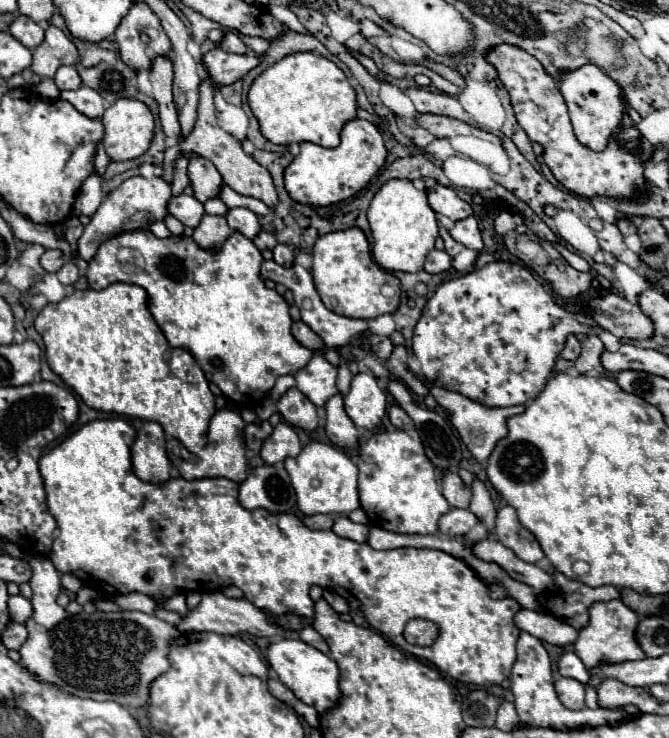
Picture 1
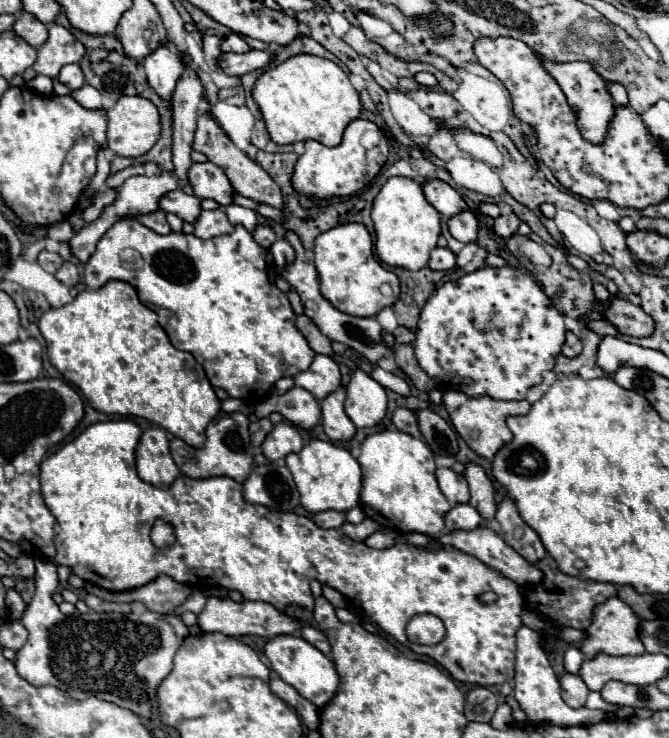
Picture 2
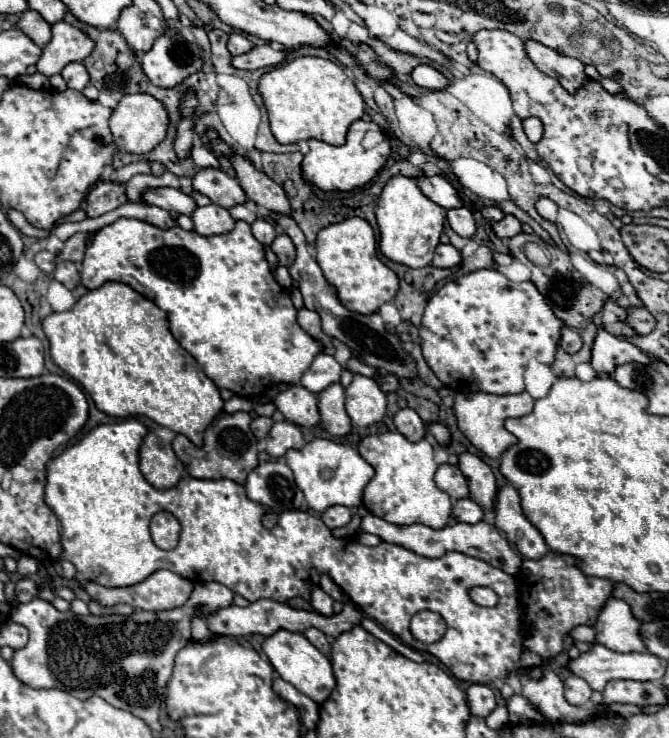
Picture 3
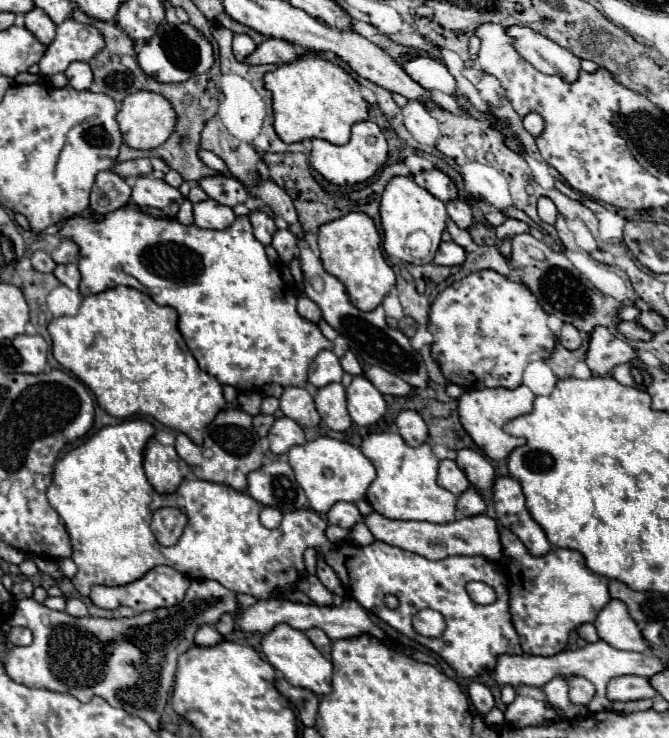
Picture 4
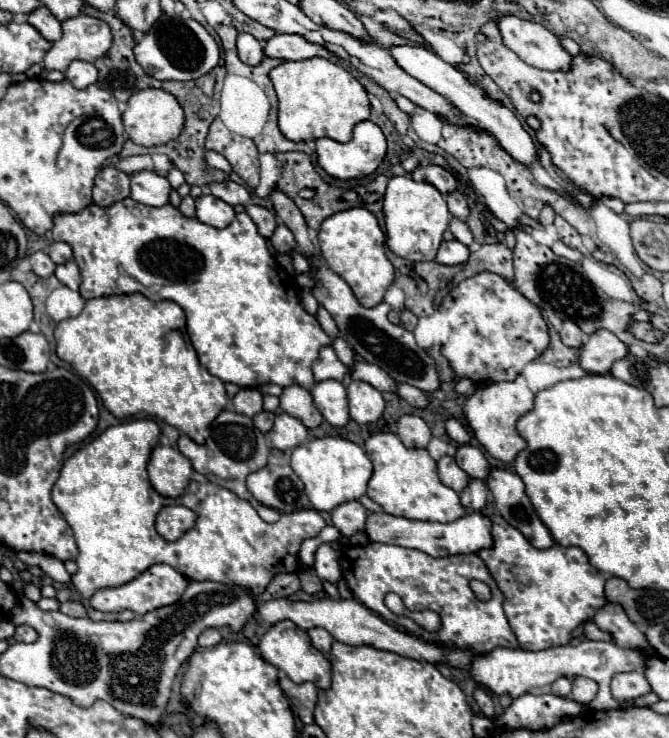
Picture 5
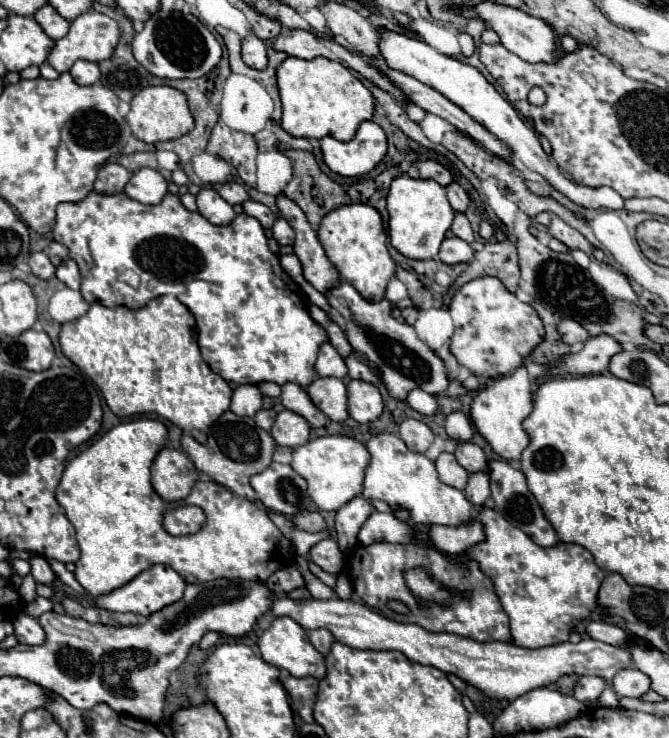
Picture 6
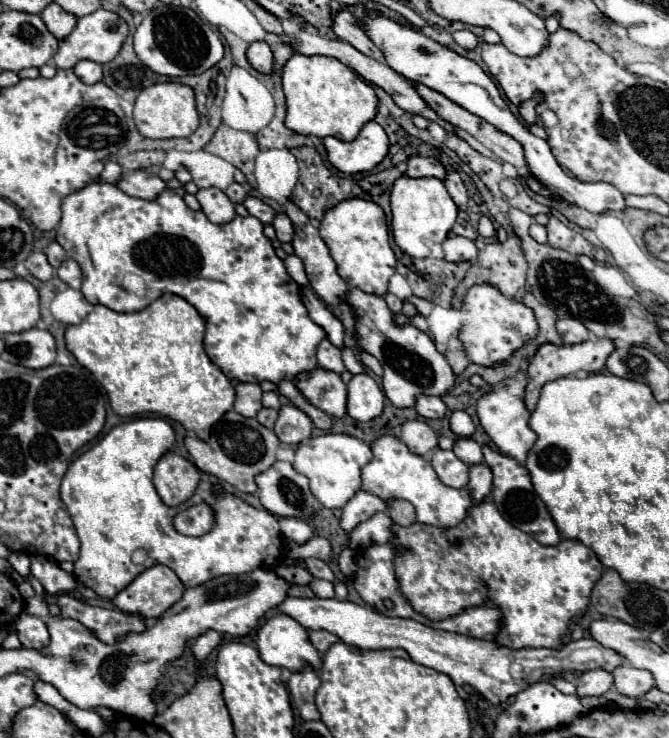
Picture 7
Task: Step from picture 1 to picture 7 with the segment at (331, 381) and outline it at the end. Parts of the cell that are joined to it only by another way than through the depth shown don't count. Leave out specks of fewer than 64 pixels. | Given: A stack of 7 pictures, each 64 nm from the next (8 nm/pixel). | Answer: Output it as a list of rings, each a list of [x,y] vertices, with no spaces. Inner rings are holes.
[[[328,338],[318,344],[318,366],[324,370],[332,370],[336,374],[344,372],[344,362],[340,358],[340,348],[336,348]]]

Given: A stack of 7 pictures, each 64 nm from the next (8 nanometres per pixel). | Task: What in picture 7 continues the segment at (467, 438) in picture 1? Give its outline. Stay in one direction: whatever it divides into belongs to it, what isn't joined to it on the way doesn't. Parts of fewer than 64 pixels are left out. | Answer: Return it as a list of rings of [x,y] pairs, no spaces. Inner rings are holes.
[[[518,372],[514,378],[508,378],[506,382],[496,386],[490,394],[482,396],[478,400],[478,408],[476,408],[482,428],[488,432],[488,436],[498,446],[498,450],[502,454],[512,456],[520,464],[524,464],[530,448],[536,442],[536,434],[532,432],[532,428],[528,428],[530,412],[524,406],[524,386],[526,386],[526,372]]]

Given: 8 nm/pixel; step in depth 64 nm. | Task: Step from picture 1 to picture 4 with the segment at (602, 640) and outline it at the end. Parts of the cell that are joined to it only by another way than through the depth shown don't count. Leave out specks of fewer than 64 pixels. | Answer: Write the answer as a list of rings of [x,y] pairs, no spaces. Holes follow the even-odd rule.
[[[610,600],[594,622],[600,638],[618,650],[649,652],[649,644],[644,639],[636,622],[630,618],[626,604],[620,600]]]

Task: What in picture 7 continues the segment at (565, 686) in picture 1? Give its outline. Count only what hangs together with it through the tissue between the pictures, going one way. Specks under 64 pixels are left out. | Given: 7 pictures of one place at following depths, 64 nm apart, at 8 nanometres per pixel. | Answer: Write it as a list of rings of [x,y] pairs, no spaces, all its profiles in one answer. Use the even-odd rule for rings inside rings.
[[[604,668],[588,670],[588,672],[580,674],[576,680],[578,696],[602,696],[612,688],[612,684],[614,684],[614,678]]]

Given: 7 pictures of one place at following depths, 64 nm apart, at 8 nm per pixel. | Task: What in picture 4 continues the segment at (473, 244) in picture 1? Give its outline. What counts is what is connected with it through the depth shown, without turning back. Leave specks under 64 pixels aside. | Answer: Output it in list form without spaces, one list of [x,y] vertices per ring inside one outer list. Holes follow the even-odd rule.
[[[460,198],[450,200],[450,202],[446,204],[446,210],[448,210],[448,216],[450,216],[460,228],[468,228],[468,226],[470,226],[470,222],[472,222],[472,212],[470,212],[470,206],[468,206],[464,200],[460,200]]]

